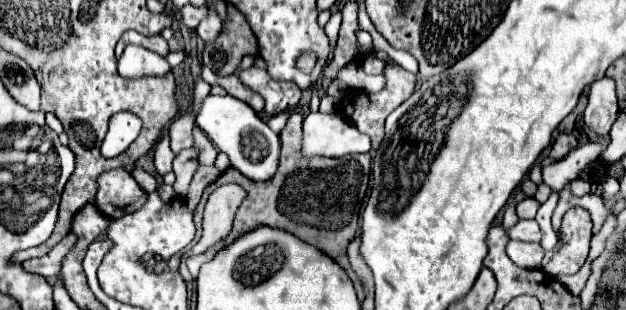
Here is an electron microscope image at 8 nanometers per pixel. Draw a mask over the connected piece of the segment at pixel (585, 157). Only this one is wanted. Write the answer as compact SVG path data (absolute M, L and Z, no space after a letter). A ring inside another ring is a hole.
M601 142L579 144L565 158L561 158L555 164L549 164L549 166L543 168L543 182L553 192L561 192L569 182L573 182L579 176L581 168L585 164L597 162L597 158L601 156L603 150L605 150L605 144L601 144Z

